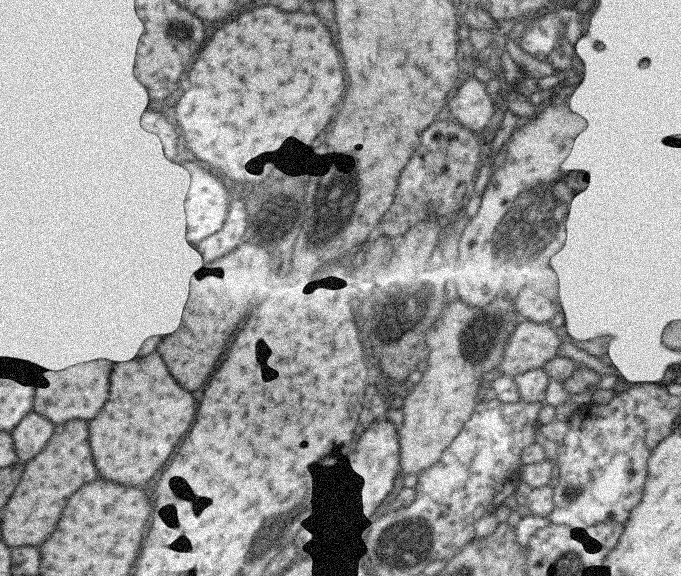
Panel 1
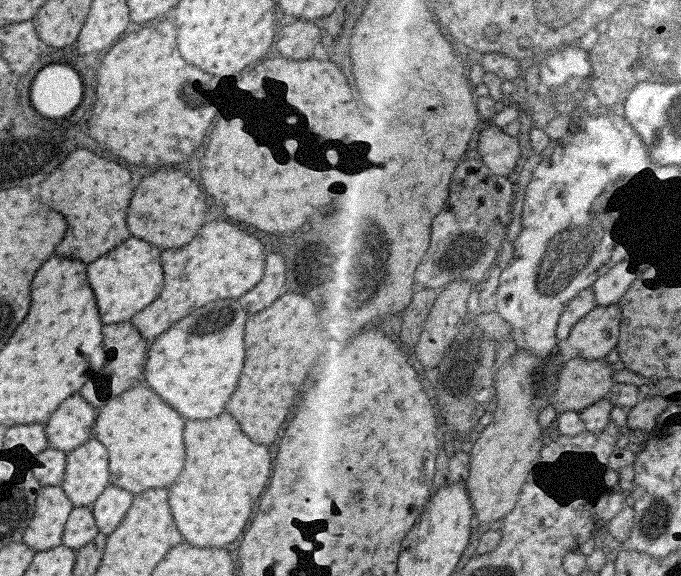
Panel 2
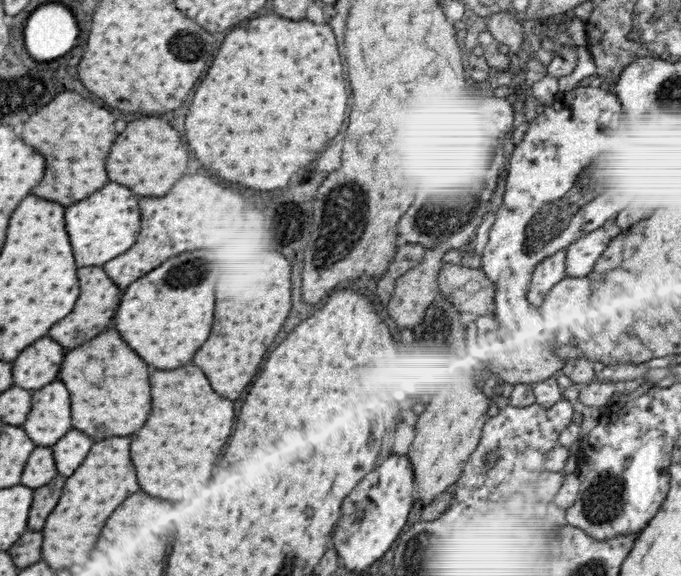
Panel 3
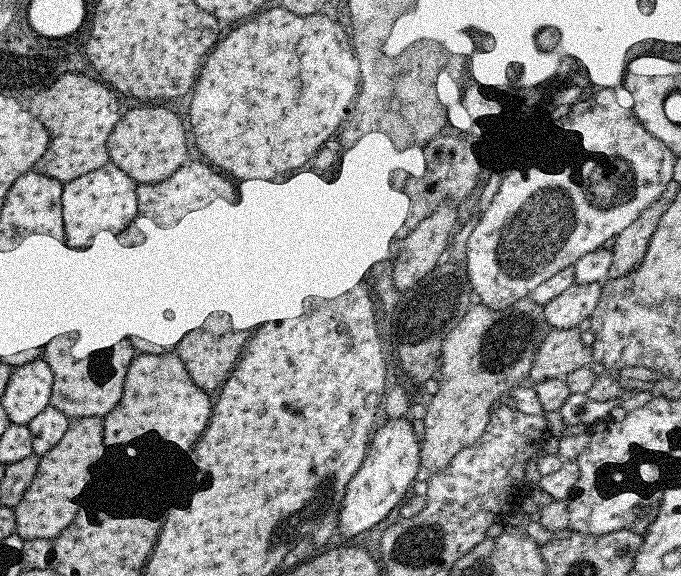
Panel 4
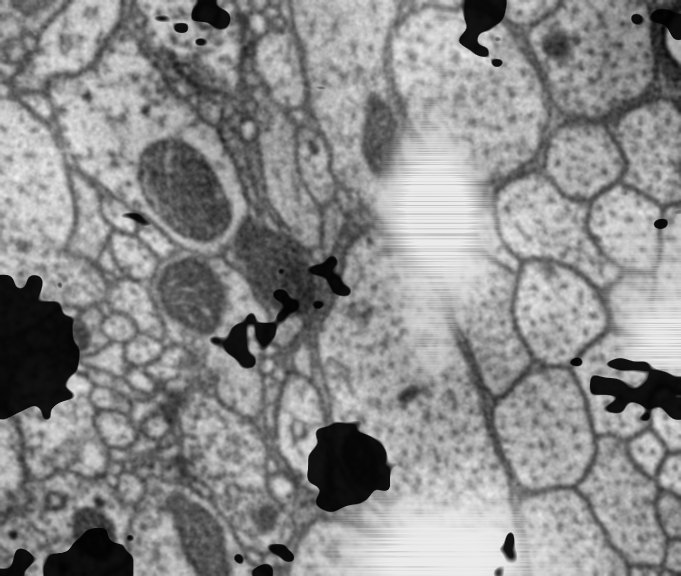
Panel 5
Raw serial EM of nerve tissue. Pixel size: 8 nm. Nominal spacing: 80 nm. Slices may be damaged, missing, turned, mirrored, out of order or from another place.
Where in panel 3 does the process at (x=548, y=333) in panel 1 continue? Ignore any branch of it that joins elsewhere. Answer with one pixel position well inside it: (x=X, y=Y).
(x=526, y=358)

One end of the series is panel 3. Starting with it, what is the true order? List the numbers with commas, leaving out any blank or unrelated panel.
3, 2, 1, 4, 5

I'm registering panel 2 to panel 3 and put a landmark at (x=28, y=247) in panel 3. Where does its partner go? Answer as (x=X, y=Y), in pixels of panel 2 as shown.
(x=53, y=306)

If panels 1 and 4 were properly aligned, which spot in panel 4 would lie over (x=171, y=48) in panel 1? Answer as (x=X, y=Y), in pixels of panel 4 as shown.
(x=186, y=46)

